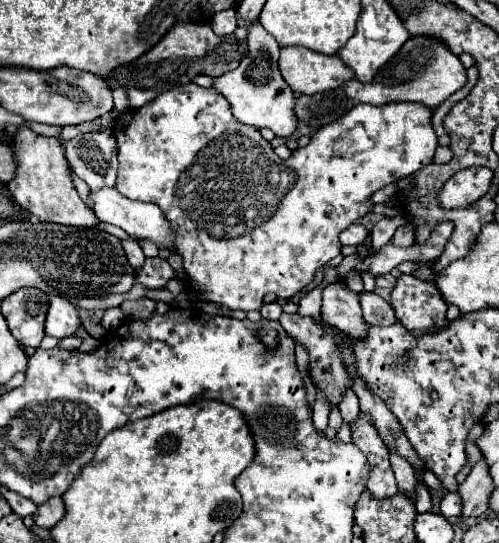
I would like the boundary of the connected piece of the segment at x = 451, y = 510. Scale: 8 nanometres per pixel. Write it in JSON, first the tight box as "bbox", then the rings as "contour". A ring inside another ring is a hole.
{"bbox":[439,492,461,518],"contour":[[[457,492],[453,494],[445,494],[439,502],[439,512],[445,516],[445,518],[453,518],[453,516],[459,516],[461,512],[461,498]]]}

